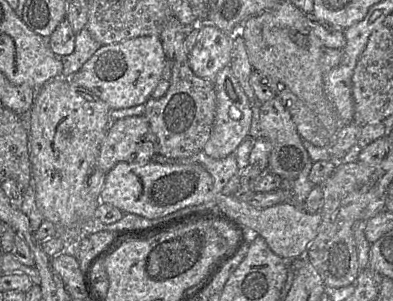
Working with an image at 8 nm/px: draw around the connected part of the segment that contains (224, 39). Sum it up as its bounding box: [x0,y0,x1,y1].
[189,23,234,82]

